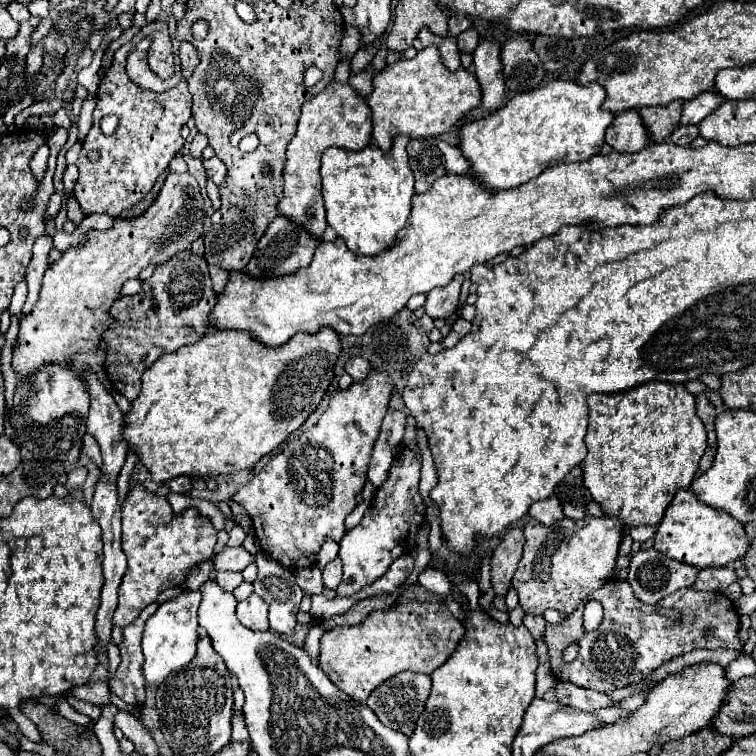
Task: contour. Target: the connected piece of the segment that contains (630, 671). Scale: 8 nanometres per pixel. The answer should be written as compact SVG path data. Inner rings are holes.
M608 579L598 591L590 593L572 615L564 617L558 625L548 623L544 641L550 651L552 673L556 679L584 689L610 693L614 689L644 681L646 675L650 675L662 663L694 649L726 647L738 651L742 647L738 639L738 627L738 613L724 593L700 593L690 587L664 597L658 605L644 605L632 595L628 581ZM590 599L596 599L604 605L604 621L596 631L586 633L582 627L582 611ZM660 607L680 611L680 621L670 621L666 615L660 615ZM704 627L712 627L710 637L704 637ZM572 641L580 645L580 651L574 661L564 663L562 651L572 645Z

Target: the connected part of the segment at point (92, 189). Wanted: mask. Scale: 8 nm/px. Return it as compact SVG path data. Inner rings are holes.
M150 23L126 45L122 45L116 55L114 63L104 75L100 87L98 87L98 105L94 109L94 125L90 133L86 135L82 143L82 151L78 157L78 171L80 177L74 187L74 197L78 199L82 211L86 215L92 213L106 213L106 215L120 215L120 211L132 207L134 203L142 201L142 197L152 189L156 177L168 167L168 163L174 159L176 153L180 153L184 139L180 137L182 125L192 117L192 95L188 91L188 79L194 73L200 57L194 51L190 43L180 45L180 57L182 57L182 83L172 87L164 93L152 93L140 89L134 81L130 81L126 70L126 59L146 35L152 35L152 47L150 47L150 69L158 73L158 77L172 77L174 75L174 53L172 43L166 25L162 23ZM102 115L116 115L120 119L120 125L114 135L106 137L100 131L100 119ZM98 149L100 161L90 163L88 151Z

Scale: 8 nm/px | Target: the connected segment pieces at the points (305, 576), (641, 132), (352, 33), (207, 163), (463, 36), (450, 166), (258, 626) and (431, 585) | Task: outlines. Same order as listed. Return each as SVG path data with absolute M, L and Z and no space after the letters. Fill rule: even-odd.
M308 567L308 569L296 571L296 581L306 595L318 595L324 589L322 571L318 567Z
M622 111L606 129L604 141L620 153L636 153L648 145L648 135L638 111Z
M348 25L344 29L344 39L342 39L342 57L340 59L346 59L346 57L352 57L360 47L362 47L362 41L360 41L360 31L352 25Z
M212 157L212 159L202 159L202 165L204 165L204 169L206 169L208 179L212 179L214 183L224 183L224 177L226 177L226 167L224 167L224 163L222 163L218 157Z
M466 29L456 39L458 39L458 49L462 53L474 53L474 49L478 45L478 33L476 33L476 29Z
M437 138L433 142L444 153L444 157L446 157L446 169L450 173L462 173L462 175L468 173L468 161L462 157L462 153L460 153L458 147L452 147L452 145L448 145L448 143Z
M256 593L238 603L238 619L244 627L254 631L268 629L268 605Z
M426 568L421 572L421 583L423 586L438 595L448 595L448 589L450 589L451 585L448 577L440 571L434 568Z

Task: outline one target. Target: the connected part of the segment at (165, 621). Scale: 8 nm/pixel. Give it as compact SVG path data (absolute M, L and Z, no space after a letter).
M184 591L176 595L174 599L162 603L158 611L146 621L144 637L142 637L142 649L144 649L144 677L146 683L162 683L164 677L176 669L182 669L188 665L196 655L196 643L198 643L198 619L196 611L200 605L202 593L200 591Z

